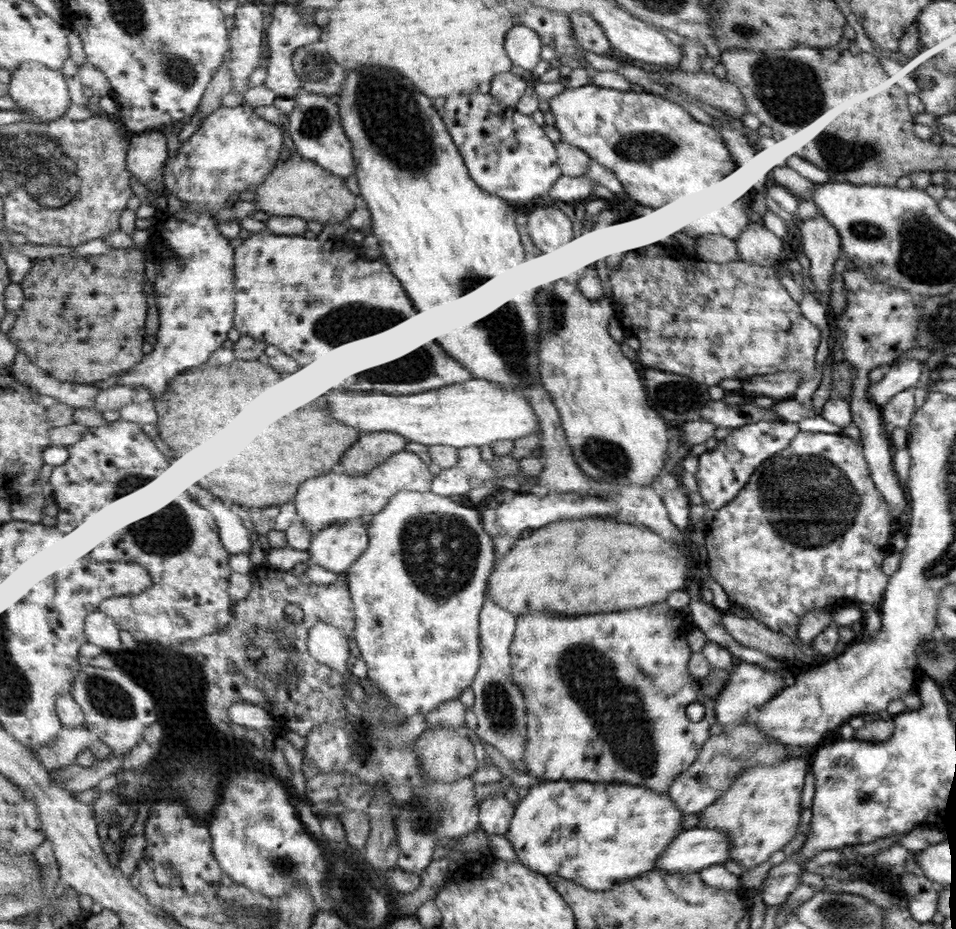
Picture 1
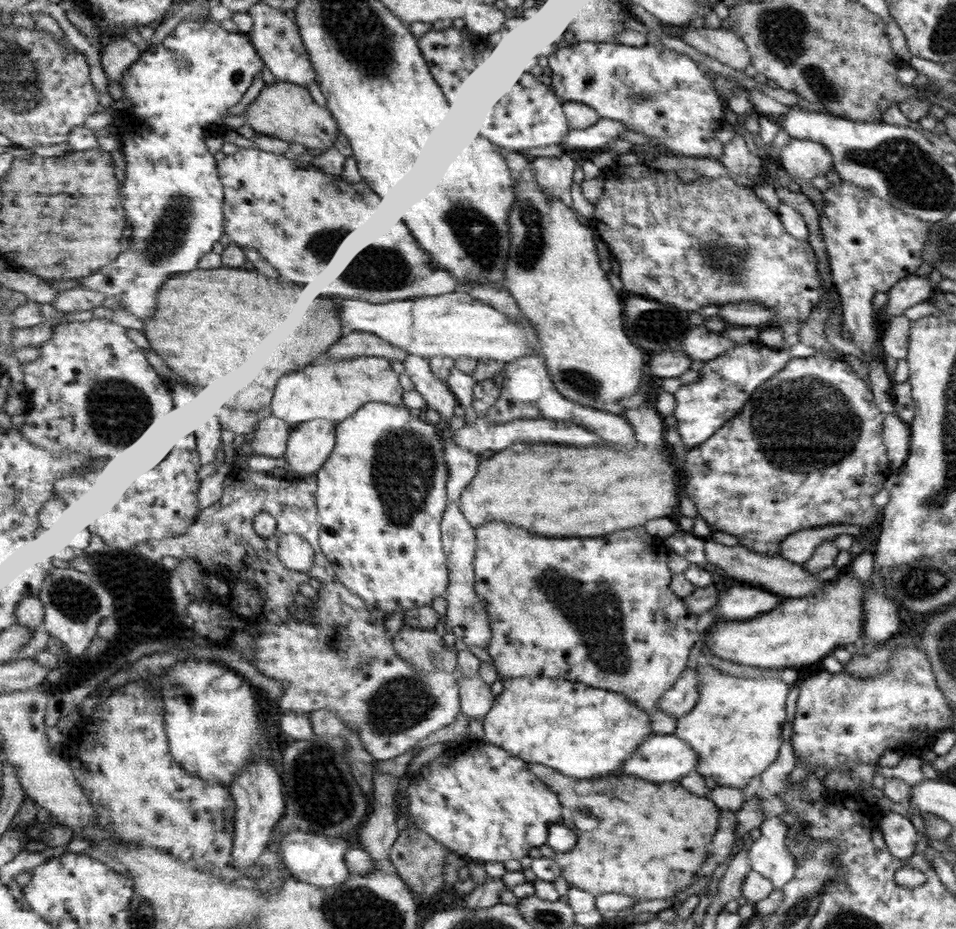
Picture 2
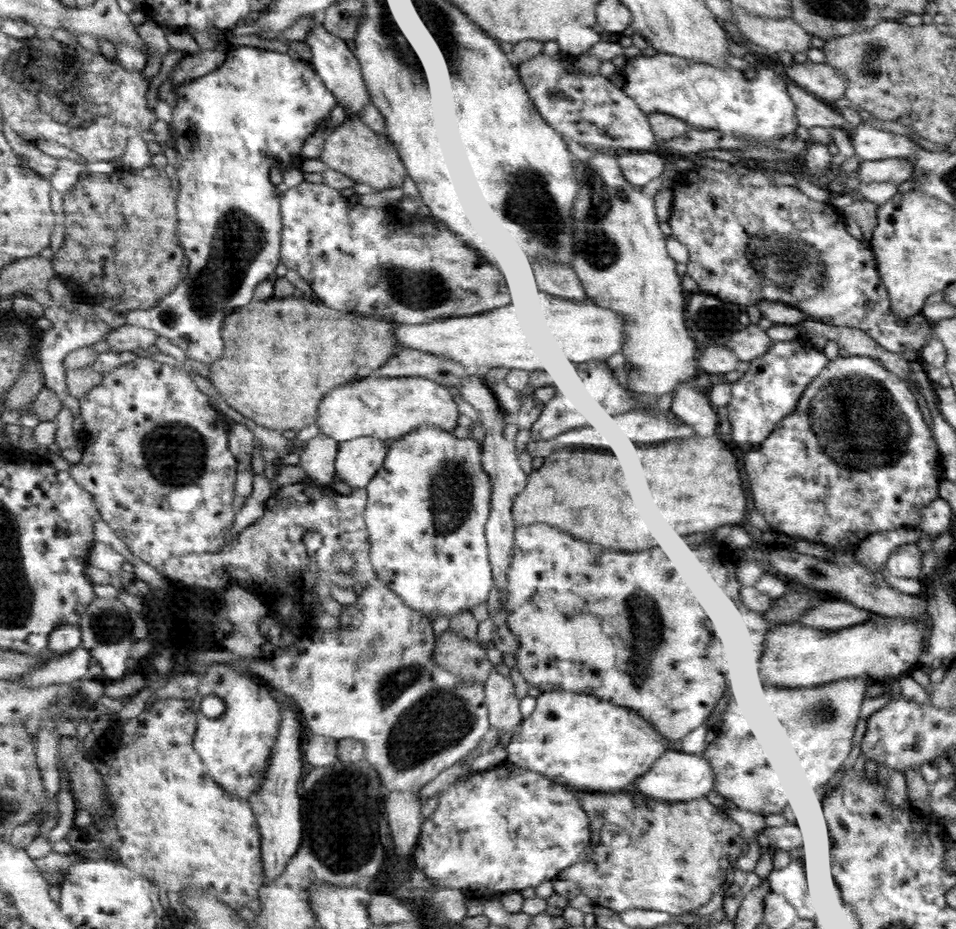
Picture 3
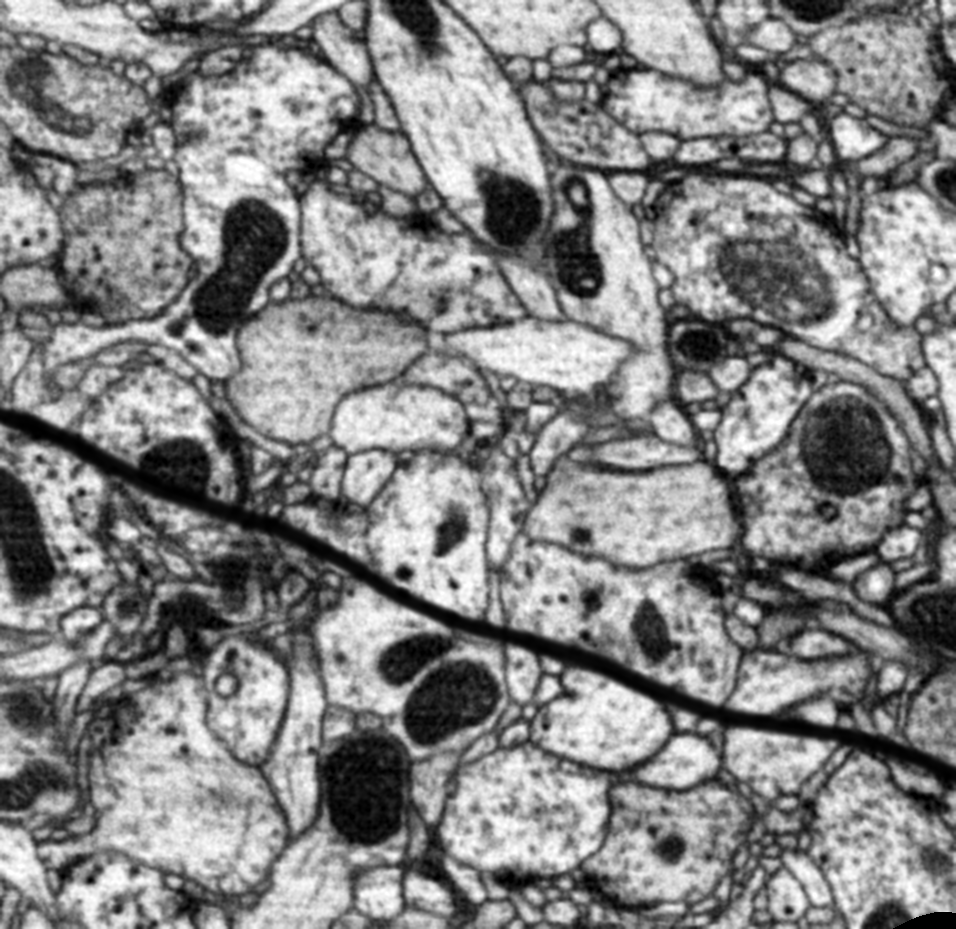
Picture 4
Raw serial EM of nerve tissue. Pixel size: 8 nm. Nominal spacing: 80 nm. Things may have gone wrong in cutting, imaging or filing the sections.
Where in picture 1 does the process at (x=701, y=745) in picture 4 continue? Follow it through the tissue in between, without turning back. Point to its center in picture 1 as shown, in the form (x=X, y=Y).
(x=694, y=850)

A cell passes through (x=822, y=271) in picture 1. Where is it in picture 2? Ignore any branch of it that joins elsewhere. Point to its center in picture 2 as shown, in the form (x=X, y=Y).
(x=801, y=160)

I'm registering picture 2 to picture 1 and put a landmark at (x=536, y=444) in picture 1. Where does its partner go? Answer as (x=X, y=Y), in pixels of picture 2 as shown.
(x=505, y=364)

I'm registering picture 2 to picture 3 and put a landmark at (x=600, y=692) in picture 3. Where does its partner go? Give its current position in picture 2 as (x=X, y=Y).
(x=567, y=675)

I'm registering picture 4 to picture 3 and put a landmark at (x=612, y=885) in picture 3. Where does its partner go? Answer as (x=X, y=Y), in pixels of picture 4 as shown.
(x=629, y=876)

